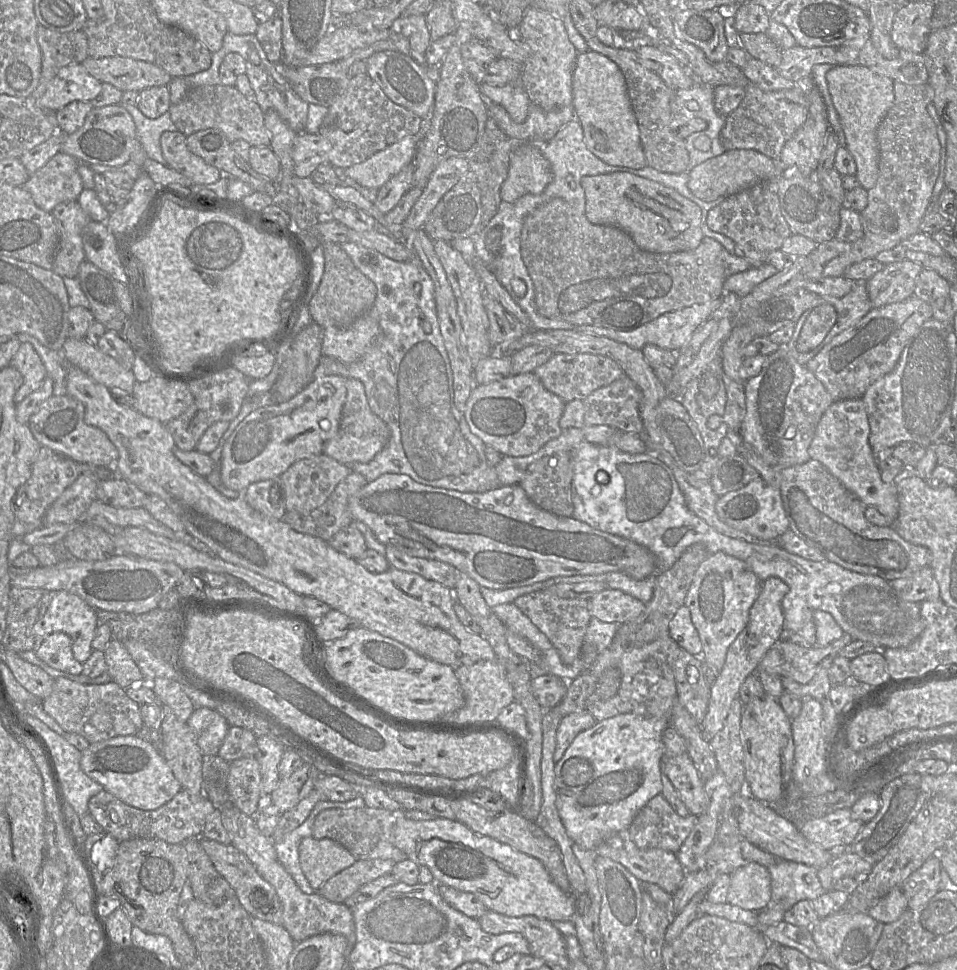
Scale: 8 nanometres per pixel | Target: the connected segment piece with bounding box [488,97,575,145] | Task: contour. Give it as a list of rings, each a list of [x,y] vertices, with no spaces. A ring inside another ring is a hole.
[[[529,99],[528,114],[524,122],[514,123],[504,108],[497,104],[488,105],[491,120],[507,137],[519,141],[530,141],[539,145],[548,142],[558,130],[575,118],[573,104],[556,111],[546,112],[533,105]]]

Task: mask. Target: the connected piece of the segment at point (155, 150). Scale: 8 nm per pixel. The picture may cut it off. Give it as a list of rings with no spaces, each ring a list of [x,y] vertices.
[[[136,105],[123,106],[130,113],[134,121],[137,138],[147,157],[151,160],[159,162],[160,164],[166,165],[161,149],[161,135],[165,131],[178,131],[177,127],[170,118],[169,111],[165,112],[156,119],[150,119],[147,118]]]

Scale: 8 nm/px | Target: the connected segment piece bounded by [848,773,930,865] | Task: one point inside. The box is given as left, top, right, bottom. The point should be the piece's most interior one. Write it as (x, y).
(901, 799)

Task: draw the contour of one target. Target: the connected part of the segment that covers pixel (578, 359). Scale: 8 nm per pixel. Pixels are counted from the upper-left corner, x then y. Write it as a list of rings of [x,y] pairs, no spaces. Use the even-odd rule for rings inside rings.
[[[555,353],[547,362],[534,369],[533,373],[548,391],[559,396],[566,403],[575,399],[584,400],[597,388],[609,385],[625,375],[613,359],[589,353]]]

